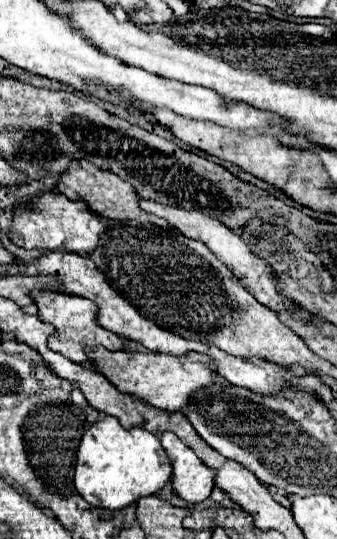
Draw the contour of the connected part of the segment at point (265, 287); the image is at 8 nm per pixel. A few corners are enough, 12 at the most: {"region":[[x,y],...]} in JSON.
{"region":[[139,198],[139,208],[201,240],[267,308],[289,308],[277,280],[219,220]]}

